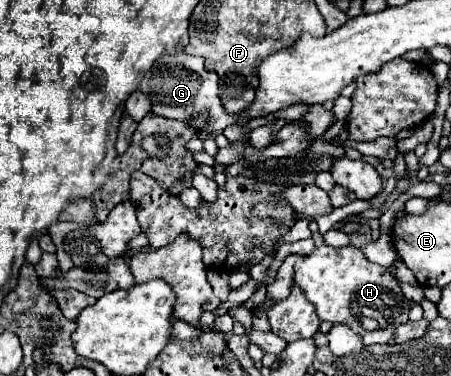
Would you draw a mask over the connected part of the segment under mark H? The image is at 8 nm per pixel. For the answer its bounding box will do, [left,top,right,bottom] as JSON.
[295,246,411,346]

